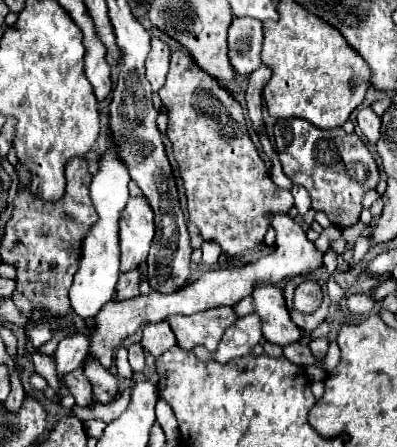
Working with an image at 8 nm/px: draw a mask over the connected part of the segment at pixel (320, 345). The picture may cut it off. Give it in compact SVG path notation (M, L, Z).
M318 338L310 342L310 350L318 360L324 360L326 352L328 352L328 338Z

